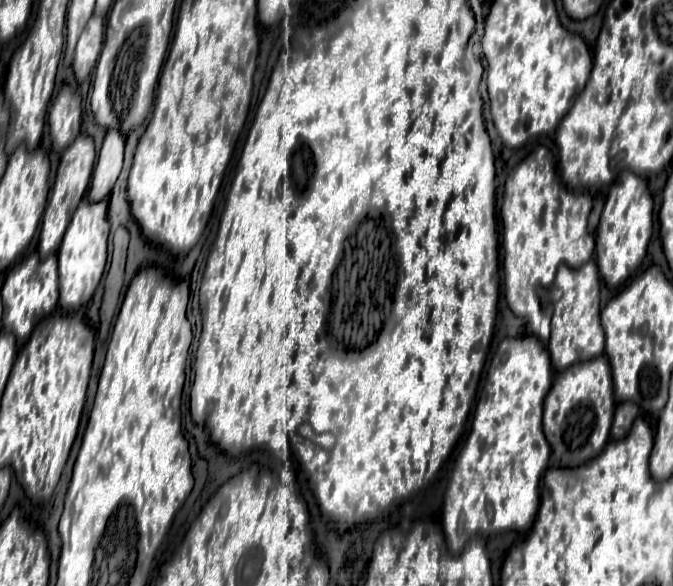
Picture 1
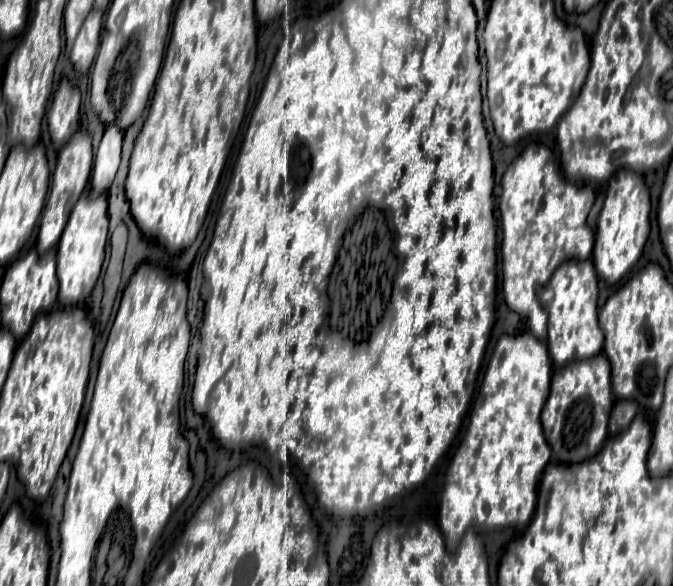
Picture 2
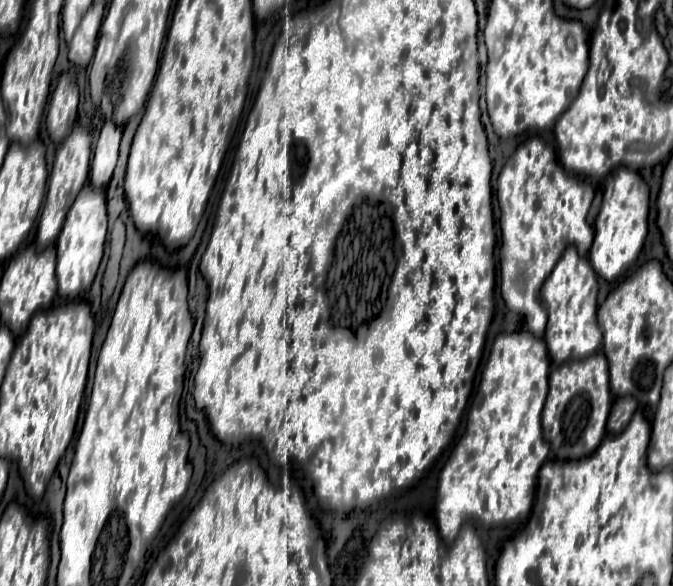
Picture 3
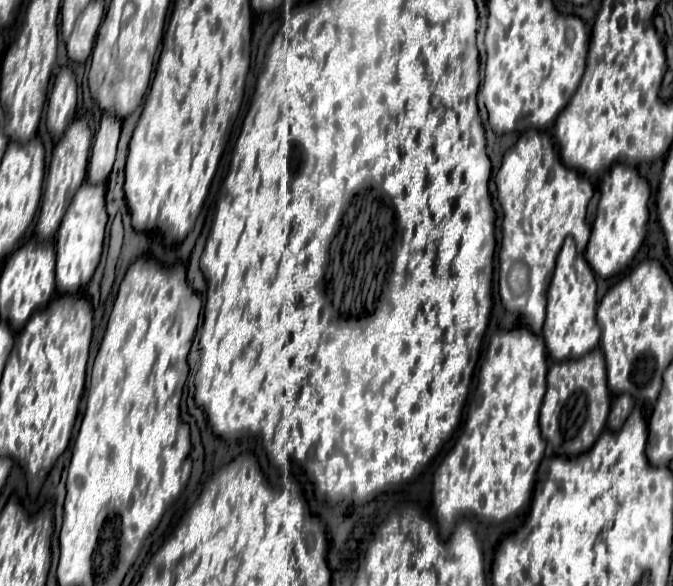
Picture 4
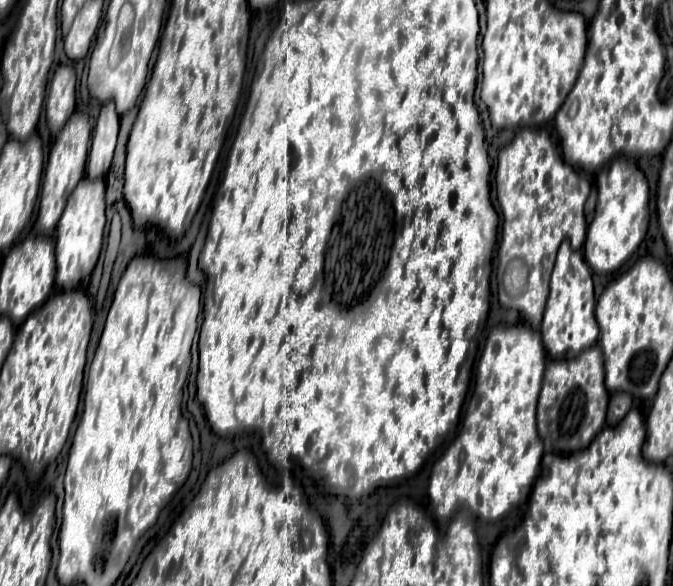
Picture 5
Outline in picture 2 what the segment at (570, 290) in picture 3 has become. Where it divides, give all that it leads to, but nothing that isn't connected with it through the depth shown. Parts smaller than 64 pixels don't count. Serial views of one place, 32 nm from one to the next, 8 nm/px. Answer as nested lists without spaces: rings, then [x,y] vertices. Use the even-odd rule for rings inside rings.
[[[566,260],[562,262],[550,282],[546,284],[550,292],[548,302],[548,352],[556,368],[566,366],[572,360],[584,360],[596,356],[602,350],[604,336],[598,324],[598,278],[594,272],[594,264],[590,260]]]

